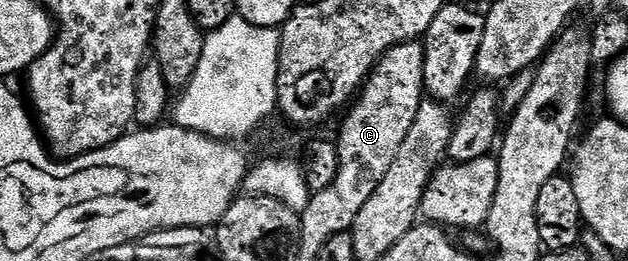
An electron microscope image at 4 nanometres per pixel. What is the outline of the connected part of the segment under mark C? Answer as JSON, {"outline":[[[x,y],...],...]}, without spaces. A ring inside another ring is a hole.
{"outline":[[[417,41],[396,43],[378,61],[369,78],[360,88],[355,102],[348,108],[349,116],[341,123],[341,136],[335,139],[339,171],[336,173],[335,181],[327,189],[316,191],[310,196],[307,209],[301,215],[301,227],[304,234],[309,235],[313,231],[323,231],[325,236],[331,237],[350,230],[360,209],[363,209],[363,205],[370,200],[379,181],[390,169],[391,161],[395,159],[395,153],[399,151],[399,145],[403,145],[403,137],[407,137],[407,133],[411,133],[411,125],[419,113],[423,96],[426,94],[425,57],[427,51],[424,46],[421,48],[421,45]]]}

